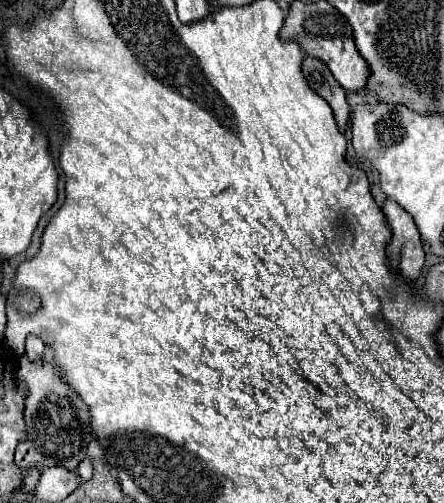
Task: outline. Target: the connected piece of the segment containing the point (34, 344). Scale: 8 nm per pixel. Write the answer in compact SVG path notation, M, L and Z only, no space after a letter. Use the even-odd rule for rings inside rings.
M27 335L27 343L25 345L27 345L25 353L27 353L29 359L37 359L45 351L45 345L43 345L43 341L37 335Z

